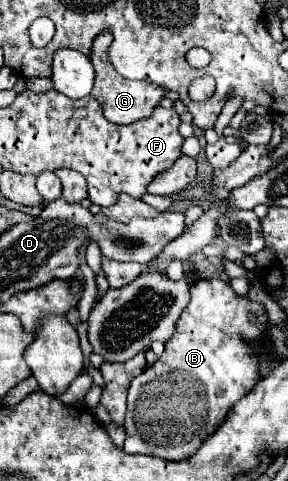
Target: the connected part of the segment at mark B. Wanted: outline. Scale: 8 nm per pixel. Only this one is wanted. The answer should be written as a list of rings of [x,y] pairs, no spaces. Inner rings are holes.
[[[200,279],[194,285],[190,285],[190,293],[192,299],[188,307],[182,311],[176,323],[174,337],[170,337],[170,343],[166,343],[164,353],[130,383],[128,411],[124,417],[126,453],[154,455],[168,461],[180,461],[192,455],[202,445],[202,441],[222,425],[230,407],[258,383],[258,367],[262,359],[256,347],[244,339],[258,341],[264,337],[264,305],[254,303],[248,297],[238,297],[232,291],[232,287],[222,279]],[[250,313],[254,313],[256,319],[250,319]]]

